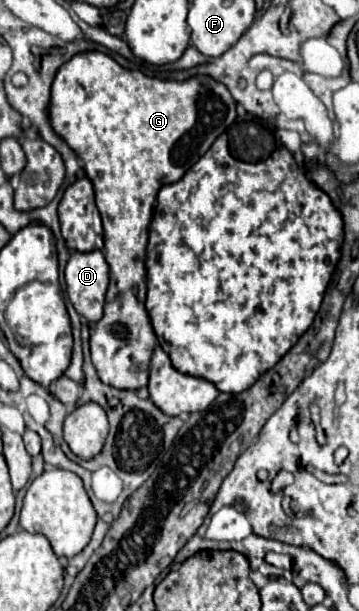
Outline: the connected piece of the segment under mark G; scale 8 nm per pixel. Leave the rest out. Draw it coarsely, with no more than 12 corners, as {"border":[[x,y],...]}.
{"border":[[82,51],[48,117],[110,265],[102,383],[148,385],[152,203],[236,119],[226,85]]}

